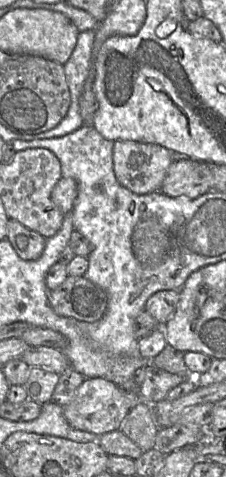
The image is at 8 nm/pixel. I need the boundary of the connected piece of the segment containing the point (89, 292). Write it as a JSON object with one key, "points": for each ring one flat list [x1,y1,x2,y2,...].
{"points":[[68,275,58,288,49,291,49,302,58,315,93,323,105,315,108,295,85,275]]}

